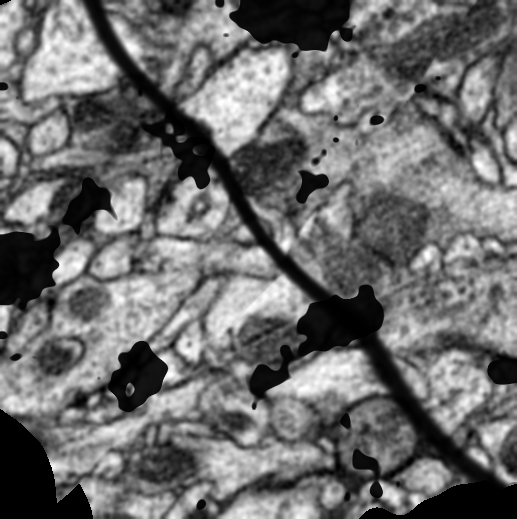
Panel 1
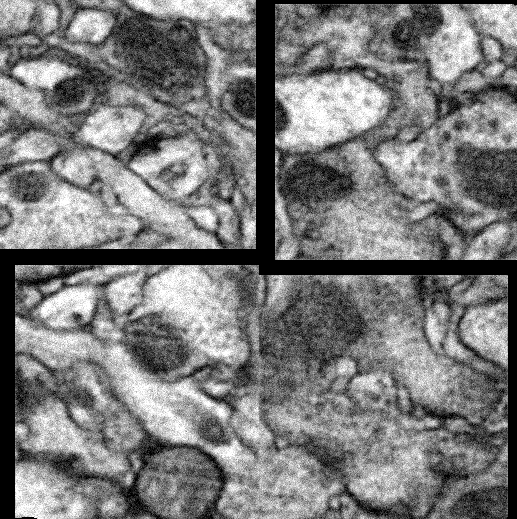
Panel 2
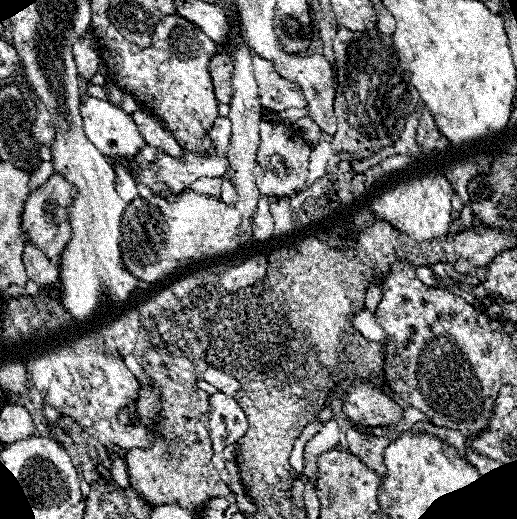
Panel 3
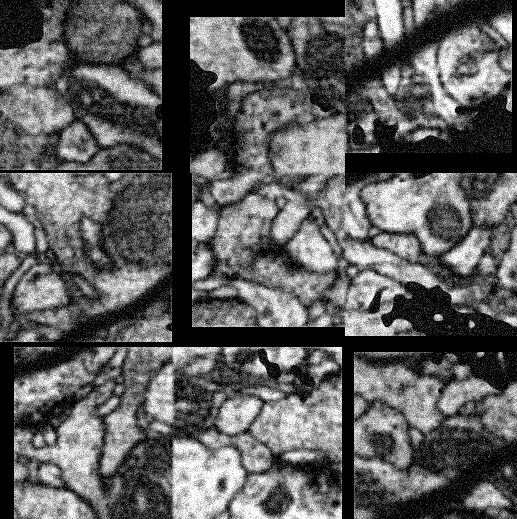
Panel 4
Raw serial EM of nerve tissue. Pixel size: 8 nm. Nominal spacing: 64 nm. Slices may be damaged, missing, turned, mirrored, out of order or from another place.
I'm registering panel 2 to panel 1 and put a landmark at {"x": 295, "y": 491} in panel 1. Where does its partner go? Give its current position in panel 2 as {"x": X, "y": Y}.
{"x": 86, "y": 483}

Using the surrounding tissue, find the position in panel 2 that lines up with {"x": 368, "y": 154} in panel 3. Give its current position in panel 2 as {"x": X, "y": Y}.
{"x": 208, "y": 95}

